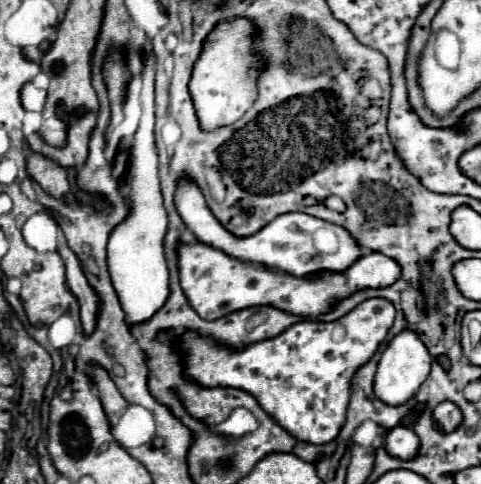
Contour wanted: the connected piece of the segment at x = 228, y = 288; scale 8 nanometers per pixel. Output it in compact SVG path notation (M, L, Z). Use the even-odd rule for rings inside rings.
M183 243L179 247L179 275L181 287L191 307L199 313L199 317L207 321L215 321L231 311L255 305L273 305L287 313L315 319L353 291L365 287L393 285L401 277L401 267L395 259L377 251L369 251L361 255L361 259L357 259L357 263L353 263L353 267L349 267L341 275L321 275L321 279L297 279L283 271L255 269L249 263L225 255L219 249L205 247L205 243Z

